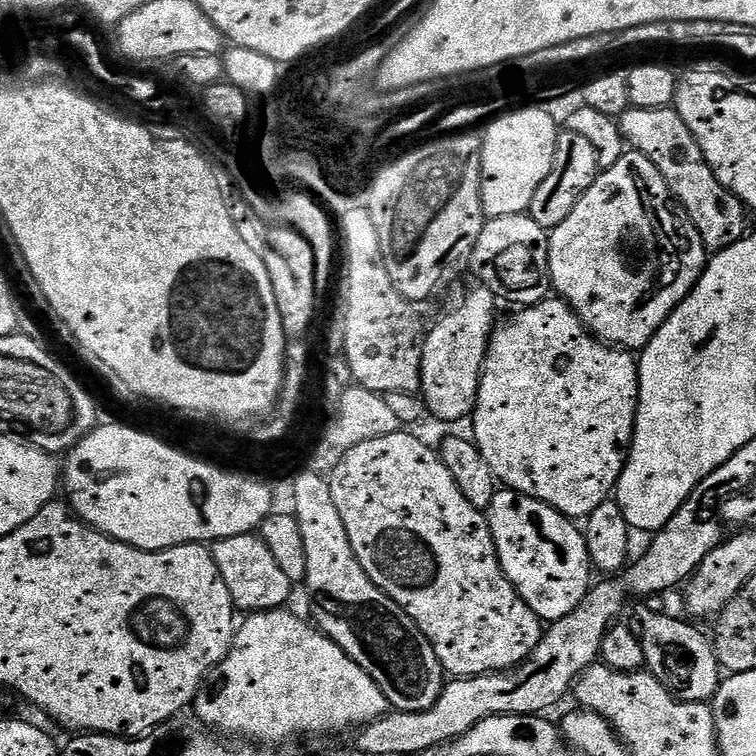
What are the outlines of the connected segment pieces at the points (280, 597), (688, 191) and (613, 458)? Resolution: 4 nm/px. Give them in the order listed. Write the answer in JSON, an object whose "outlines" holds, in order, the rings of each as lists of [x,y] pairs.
{"outlines":[[[[259,535],[235,536],[222,538],[211,545],[212,557],[218,566],[218,574],[222,574],[222,582],[226,582],[226,590],[230,590],[233,605],[241,613],[269,612],[272,608],[283,608],[289,602],[294,586],[282,566],[278,566],[278,558],[262,542]]],[[[629,106],[618,118],[627,147],[641,152],[666,178],[668,189],[676,197],[676,203],[688,215],[688,221],[698,230],[705,249],[715,254],[734,246],[749,231],[749,213],[746,205],[737,198],[705,164],[704,155],[686,122],[676,113],[675,107],[633,108]]],[[[545,298],[537,304],[530,304],[519,309],[516,320],[508,320],[499,325],[492,333],[488,342],[488,353],[484,359],[484,373],[480,376],[480,389],[475,409],[470,417],[471,435],[474,437],[478,450],[486,462],[490,462],[490,470],[496,475],[497,481],[505,489],[521,492],[524,496],[532,496],[548,504],[555,512],[561,512],[569,518],[587,518],[615,493],[620,475],[624,469],[626,450],[632,447],[632,431],[636,428],[636,406],[640,399],[640,370],[638,360],[631,351],[605,344],[597,340],[589,332],[588,327],[576,316],[576,311],[565,300]]]]}

